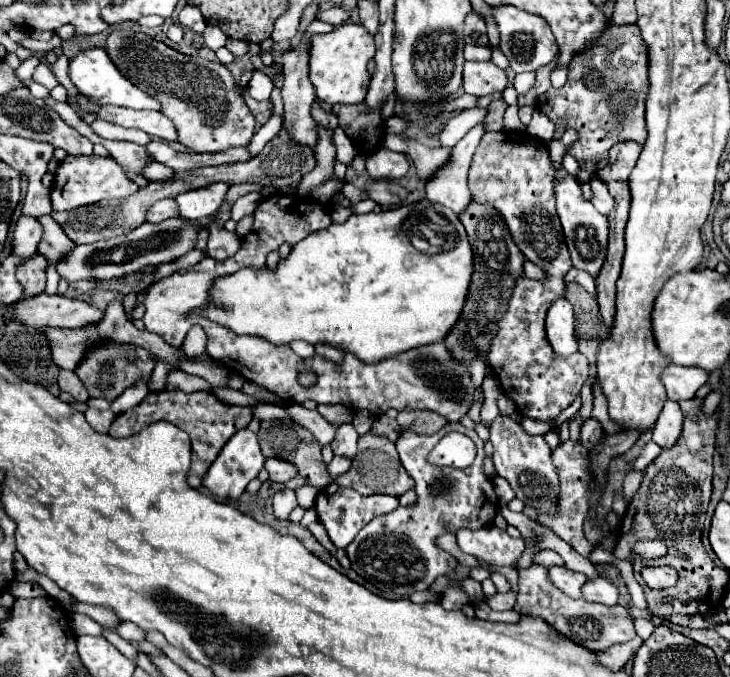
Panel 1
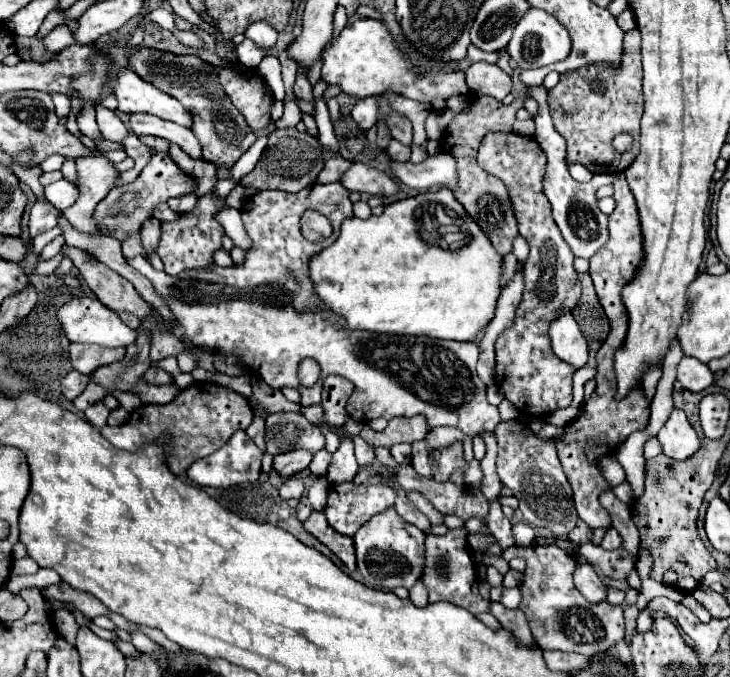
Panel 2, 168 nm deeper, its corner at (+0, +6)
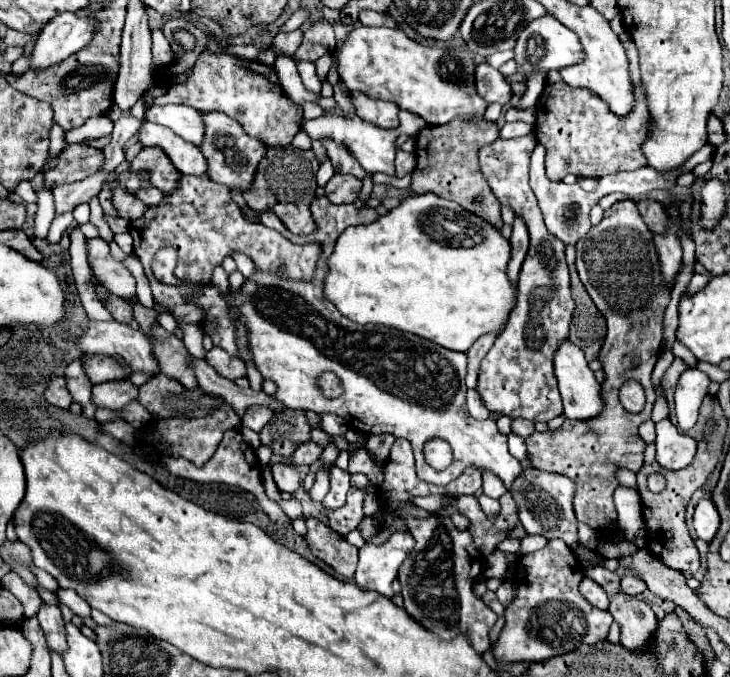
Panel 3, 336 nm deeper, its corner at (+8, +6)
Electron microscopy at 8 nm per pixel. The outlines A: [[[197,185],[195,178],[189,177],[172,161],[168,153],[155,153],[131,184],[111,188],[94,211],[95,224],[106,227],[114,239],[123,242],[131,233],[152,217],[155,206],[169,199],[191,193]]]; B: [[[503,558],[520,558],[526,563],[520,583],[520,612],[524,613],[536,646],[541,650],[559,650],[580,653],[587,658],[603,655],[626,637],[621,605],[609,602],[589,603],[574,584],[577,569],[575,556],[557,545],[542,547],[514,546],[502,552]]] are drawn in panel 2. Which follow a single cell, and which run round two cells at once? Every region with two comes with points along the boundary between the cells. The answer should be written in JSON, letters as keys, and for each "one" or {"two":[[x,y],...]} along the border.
{"A":"one","B":"one"}

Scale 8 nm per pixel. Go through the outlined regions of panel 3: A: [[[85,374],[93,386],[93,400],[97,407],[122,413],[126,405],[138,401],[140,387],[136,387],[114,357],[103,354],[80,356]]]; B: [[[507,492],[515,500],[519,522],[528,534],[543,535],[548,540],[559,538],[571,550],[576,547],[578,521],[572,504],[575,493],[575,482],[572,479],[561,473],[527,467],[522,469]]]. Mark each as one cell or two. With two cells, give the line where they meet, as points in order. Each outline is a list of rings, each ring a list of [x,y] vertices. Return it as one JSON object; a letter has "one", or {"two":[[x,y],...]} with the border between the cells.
{"A":{"two":[[127,378],[114,378],[94,385]]},"B":"one"}

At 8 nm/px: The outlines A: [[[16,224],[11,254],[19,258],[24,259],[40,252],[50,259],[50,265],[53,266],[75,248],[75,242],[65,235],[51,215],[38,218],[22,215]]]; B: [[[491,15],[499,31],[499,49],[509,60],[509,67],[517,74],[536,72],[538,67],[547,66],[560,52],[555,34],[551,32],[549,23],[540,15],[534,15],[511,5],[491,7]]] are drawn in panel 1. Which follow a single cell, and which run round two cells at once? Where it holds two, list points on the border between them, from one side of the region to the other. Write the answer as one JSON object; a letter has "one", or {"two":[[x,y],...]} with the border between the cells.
{"A":{"two":[[38,218],[37,222],[42,229],[41,238],[37,244],[38,251]]},"B":"one"}

